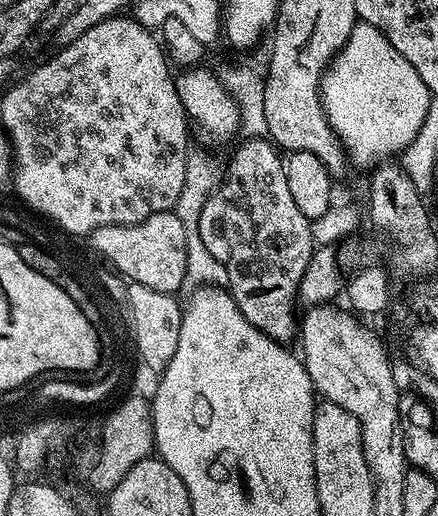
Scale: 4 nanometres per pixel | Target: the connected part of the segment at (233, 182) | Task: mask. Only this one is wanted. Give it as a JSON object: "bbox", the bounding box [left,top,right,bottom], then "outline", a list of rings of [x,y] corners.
{"bbox":[200,138,314,346],"outline":[[[248,138],[245,144],[232,156],[228,172],[223,173],[216,189],[208,195],[206,206],[202,206],[200,219],[200,241],[212,256],[213,261],[228,260],[224,268],[228,271],[226,290],[234,298],[238,310],[246,322],[256,325],[259,332],[265,332],[271,340],[288,346],[298,336],[298,297],[302,274],[310,266],[314,251],[310,222],[298,210],[294,197],[290,194],[290,185],[286,182],[285,161],[281,153],[267,139]]]}

